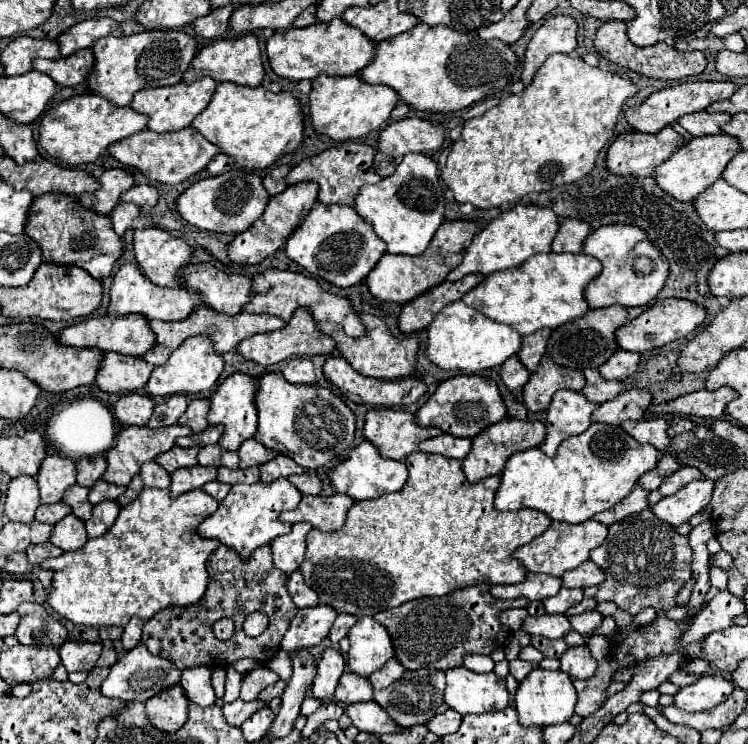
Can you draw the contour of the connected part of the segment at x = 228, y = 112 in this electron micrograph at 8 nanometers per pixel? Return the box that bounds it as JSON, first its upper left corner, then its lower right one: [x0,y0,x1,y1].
[192,83,304,169]

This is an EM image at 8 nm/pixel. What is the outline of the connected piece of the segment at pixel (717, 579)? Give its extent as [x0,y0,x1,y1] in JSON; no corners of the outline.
[710,567,728,591]

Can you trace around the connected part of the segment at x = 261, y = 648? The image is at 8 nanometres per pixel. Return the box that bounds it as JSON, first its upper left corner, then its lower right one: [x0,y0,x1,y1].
[142,545,298,669]

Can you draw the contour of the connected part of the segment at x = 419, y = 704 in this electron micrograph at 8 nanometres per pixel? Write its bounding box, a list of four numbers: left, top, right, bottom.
[374,669,446,727]

